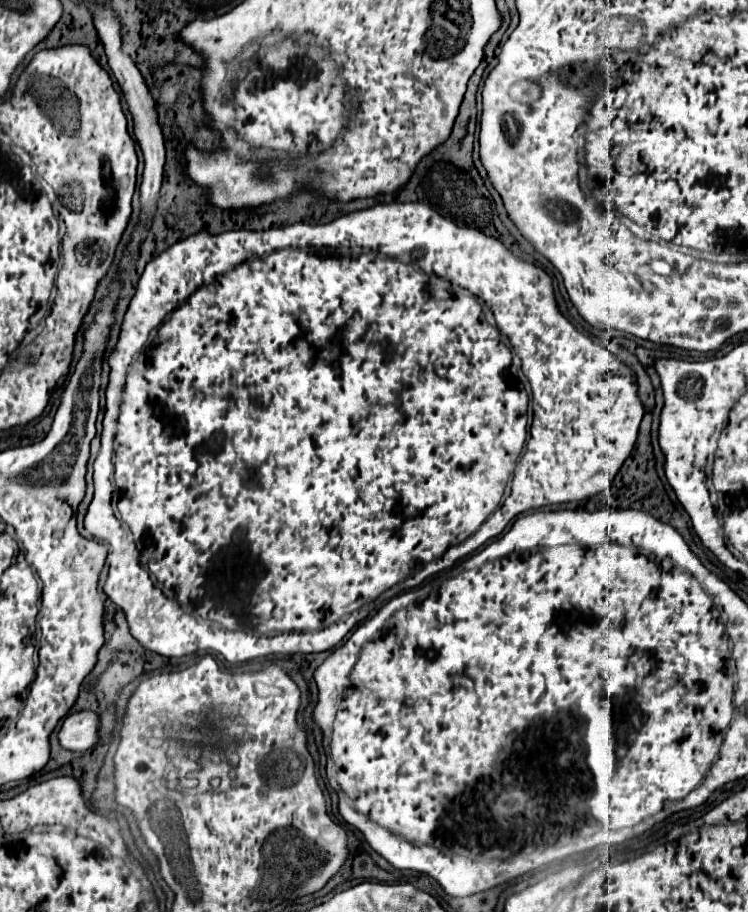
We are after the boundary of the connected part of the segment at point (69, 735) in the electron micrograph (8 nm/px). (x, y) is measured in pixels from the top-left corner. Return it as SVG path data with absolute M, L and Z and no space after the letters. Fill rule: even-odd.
M92 711L70 713L60 731L58 741L68 751L86 751L98 741L98 715Z

